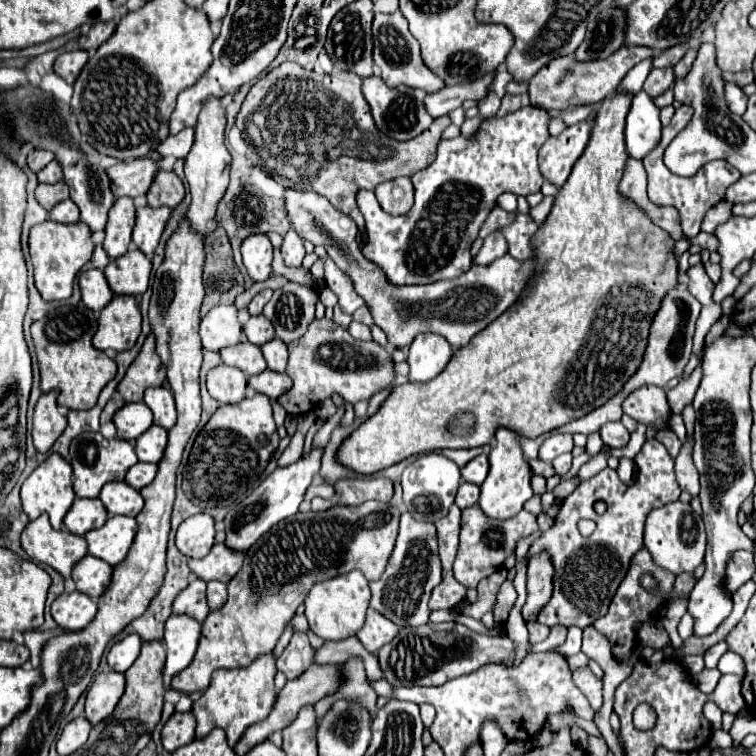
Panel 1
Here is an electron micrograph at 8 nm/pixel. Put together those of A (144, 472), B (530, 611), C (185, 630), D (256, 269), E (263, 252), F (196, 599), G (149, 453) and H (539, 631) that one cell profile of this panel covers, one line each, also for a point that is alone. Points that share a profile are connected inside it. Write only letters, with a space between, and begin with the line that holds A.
A
B
C
D E
F
G
H

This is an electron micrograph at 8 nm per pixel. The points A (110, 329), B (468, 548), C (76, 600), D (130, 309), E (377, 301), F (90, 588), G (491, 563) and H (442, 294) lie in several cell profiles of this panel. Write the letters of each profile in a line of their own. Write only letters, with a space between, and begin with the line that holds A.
A D
B G
C
E H
F

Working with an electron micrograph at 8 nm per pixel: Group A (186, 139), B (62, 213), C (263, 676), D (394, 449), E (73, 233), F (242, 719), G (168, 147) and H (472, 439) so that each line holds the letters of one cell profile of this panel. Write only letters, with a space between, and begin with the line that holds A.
A G
B
C F
D H
E

